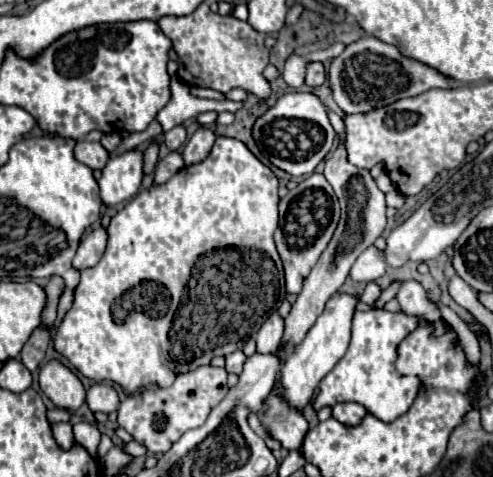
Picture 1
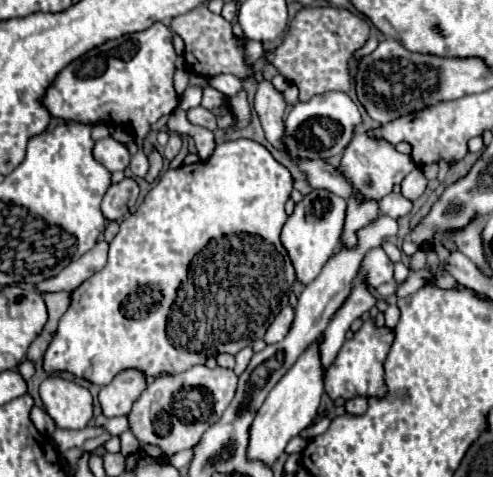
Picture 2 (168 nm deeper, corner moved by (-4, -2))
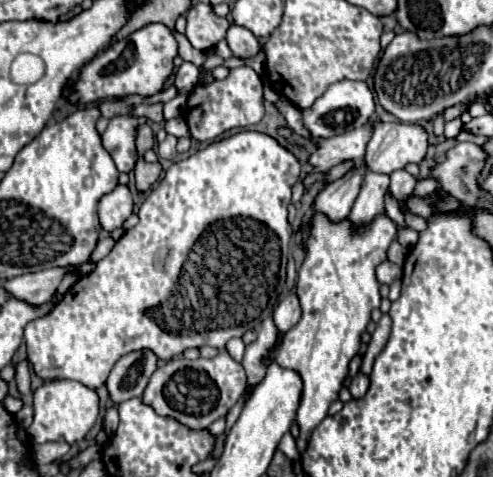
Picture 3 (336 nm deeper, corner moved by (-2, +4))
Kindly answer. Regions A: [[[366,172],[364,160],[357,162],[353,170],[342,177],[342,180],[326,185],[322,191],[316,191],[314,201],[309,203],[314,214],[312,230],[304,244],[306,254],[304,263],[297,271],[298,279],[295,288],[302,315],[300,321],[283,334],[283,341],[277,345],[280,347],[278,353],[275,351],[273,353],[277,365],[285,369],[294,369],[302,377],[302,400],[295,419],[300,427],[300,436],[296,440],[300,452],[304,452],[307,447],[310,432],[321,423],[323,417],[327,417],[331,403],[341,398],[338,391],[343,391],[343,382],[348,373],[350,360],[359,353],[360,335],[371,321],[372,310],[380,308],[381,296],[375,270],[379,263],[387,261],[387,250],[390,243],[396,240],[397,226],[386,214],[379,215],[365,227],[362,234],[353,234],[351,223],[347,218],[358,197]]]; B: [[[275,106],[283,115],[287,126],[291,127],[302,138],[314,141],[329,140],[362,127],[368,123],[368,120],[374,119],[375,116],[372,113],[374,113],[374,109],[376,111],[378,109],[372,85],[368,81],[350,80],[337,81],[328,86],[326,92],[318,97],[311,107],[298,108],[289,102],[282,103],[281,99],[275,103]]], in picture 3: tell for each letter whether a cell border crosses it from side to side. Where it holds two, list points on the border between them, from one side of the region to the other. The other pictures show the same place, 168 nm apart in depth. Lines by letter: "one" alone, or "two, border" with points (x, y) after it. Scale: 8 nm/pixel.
A: two, border (314, 216), (320, 213), (333, 222), (346, 220)
B: two, border (299, 108), (301, 125), (310, 138)

